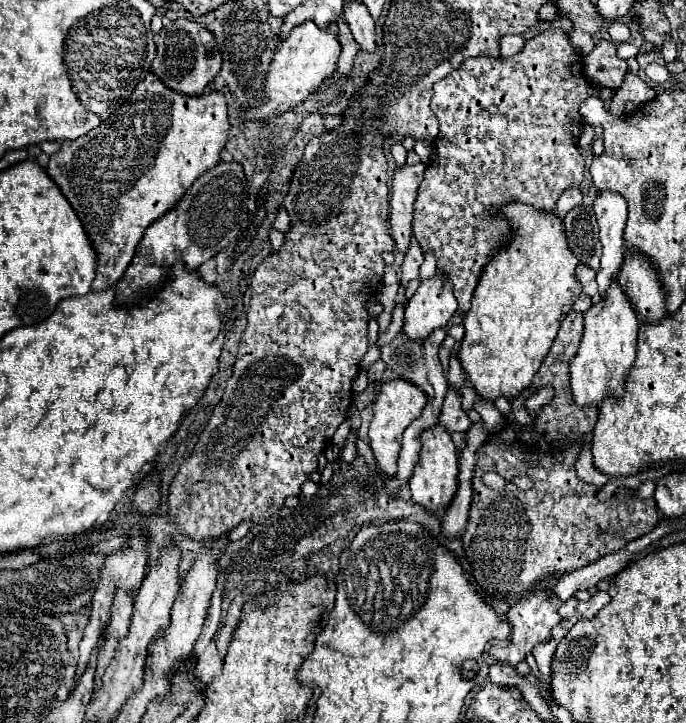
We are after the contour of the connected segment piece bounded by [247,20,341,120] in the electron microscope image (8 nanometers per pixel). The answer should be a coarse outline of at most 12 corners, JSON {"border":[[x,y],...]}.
{"border":[[311,20],[295,26],[271,62],[271,120],[303,104],[335,74],[341,42]]}

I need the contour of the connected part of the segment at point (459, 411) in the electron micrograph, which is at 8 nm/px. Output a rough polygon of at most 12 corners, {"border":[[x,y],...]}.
{"border":[[447,390],[439,422],[447,432],[471,428],[459,392]]}

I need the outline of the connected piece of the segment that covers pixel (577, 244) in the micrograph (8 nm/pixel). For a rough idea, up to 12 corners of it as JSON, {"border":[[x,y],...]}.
{"border":[[589,174],[581,184],[583,202],[563,220],[569,250],[599,270],[601,242]]}

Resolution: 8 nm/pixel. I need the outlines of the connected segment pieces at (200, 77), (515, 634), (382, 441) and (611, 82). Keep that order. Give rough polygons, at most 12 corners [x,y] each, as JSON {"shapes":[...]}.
{"shapes":[[[177,18],[155,34],[153,72],[201,94],[221,70],[217,38]],[[529,592],[507,612],[511,644],[493,648],[515,668],[549,640],[563,602]],[[401,378],[381,384],[369,444],[395,474],[401,436],[425,392]],[[597,40],[585,70],[593,84],[619,90],[629,66],[613,42]]]}

